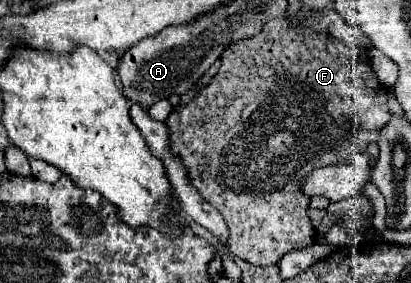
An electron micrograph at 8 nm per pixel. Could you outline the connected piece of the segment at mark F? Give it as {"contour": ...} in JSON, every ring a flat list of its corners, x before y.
{"contour":[[286,17,270,19,270,23,266,23,266,27,262,27,262,31,258,35,254,35,250,39,242,39,242,41,226,47,226,51,220,57,220,63,222,65,220,65,218,73,214,75,212,83,206,89,202,89,186,107,168,115,166,127,168,127,168,137,170,137,170,151,174,155,178,155,182,159,182,163,186,165,188,179,194,185,194,189,200,193,200,197,204,201,208,201,212,207,216,207,226,217,226,223,230,229,230,239,228,239,230,253,252,265,266,267,266,265,278,263,286,253,310,247,314,243,316,231,308,217,308,201,310,199,306,199,306,195,300,193,300,183,310,171,326,167,326,165,342,163,350,155,364,153,370,143,378,141,382,127,386,127,386,123,392,117,390,107,388,107,388,87,384,87,378,81,376,73,372,71,368,51,352,49,330,33,316,33,306,27,290,27,290,23,286,23]]}

